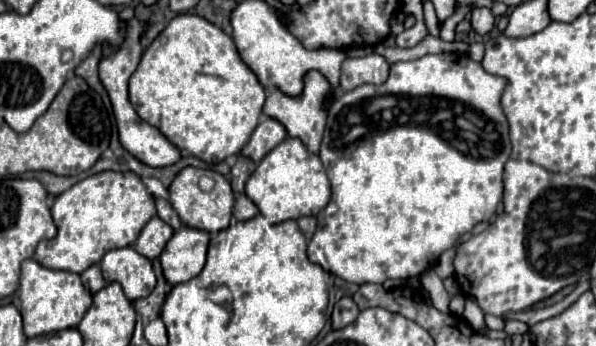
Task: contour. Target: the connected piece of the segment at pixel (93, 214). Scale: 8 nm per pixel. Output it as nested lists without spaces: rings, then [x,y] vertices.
[[[99,172],[89,176],[55,198],[51,208],[57,236],[39,242],[35,260],[41,266],[81,274],[97,264],[107,250],[131,246],[143,226],[155,216],[155,198],[133,172]]]

